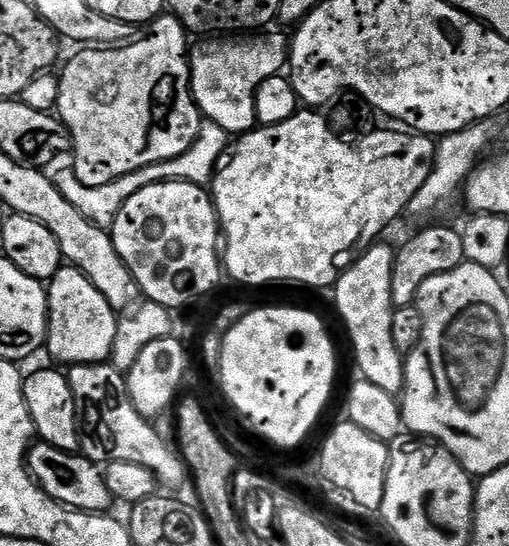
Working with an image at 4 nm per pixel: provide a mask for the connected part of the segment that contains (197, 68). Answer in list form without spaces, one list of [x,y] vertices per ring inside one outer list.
[[[270,32],[254,42],[240,44],[193,45],[190,50],[192,96],[201,115],[209,122],[222,127],[230,136],[251,132],[256,123],[256,92],[266,78],[279,75],[290,60],[290,40],[280,32]]]

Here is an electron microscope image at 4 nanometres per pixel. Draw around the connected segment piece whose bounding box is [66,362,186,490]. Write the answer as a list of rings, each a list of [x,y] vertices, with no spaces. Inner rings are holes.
[[[111,363],[78,364],[69,367],[66,372],[70,390],[78,401],[80,417],[80,452],[88,459],[103,466],[110,461],[134,462],[146,466],[156,475],[157,481],[165,489],[172,490],[175,484],[185,483],[186,469],[184,461],[151,428],[149,417],[138,414],[138,410],[128,397],[128,381],[125,373],[112,367]]]

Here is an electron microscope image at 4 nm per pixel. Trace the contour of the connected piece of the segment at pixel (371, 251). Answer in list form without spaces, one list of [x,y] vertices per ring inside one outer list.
[[[377,242],[365,247],[341,271],[340,278],[334,285],[334,293],[336,292],[336,308],[348,327],[349,338],[352,339],[352,352],[360,367],[359,375],[374,382],[374,386],[386,390],[391,396],[399,397],[404,390],[405,357],[398,346],[394,346],[394,334],[390,334],[394,311],[390,298],[390,278],[396,253],[393,245],[384,243]]]

